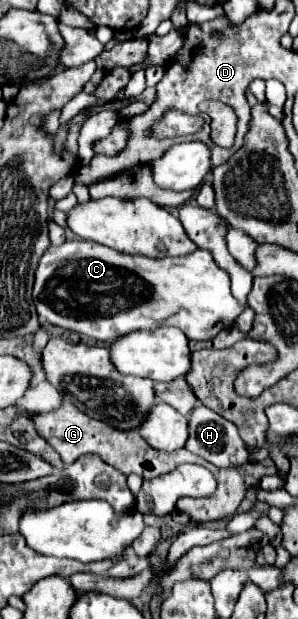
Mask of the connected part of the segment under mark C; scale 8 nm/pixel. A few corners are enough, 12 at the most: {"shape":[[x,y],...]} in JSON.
{"shape":[[49,247],[41,319],[111,343],[243,313],[211,253]]}

